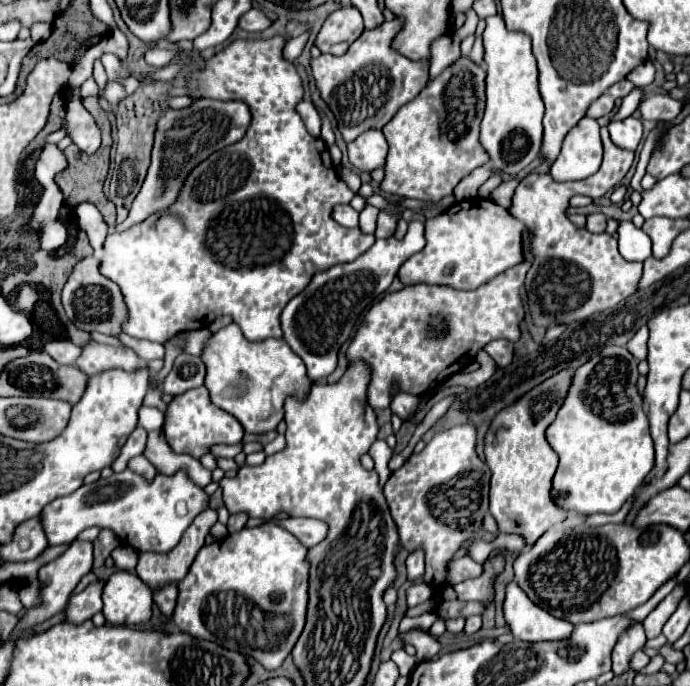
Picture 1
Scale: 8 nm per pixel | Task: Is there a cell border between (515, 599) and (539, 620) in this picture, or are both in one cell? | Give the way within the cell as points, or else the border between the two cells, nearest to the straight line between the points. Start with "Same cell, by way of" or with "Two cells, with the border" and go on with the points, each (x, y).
Same cell, by way of (523, 612)

